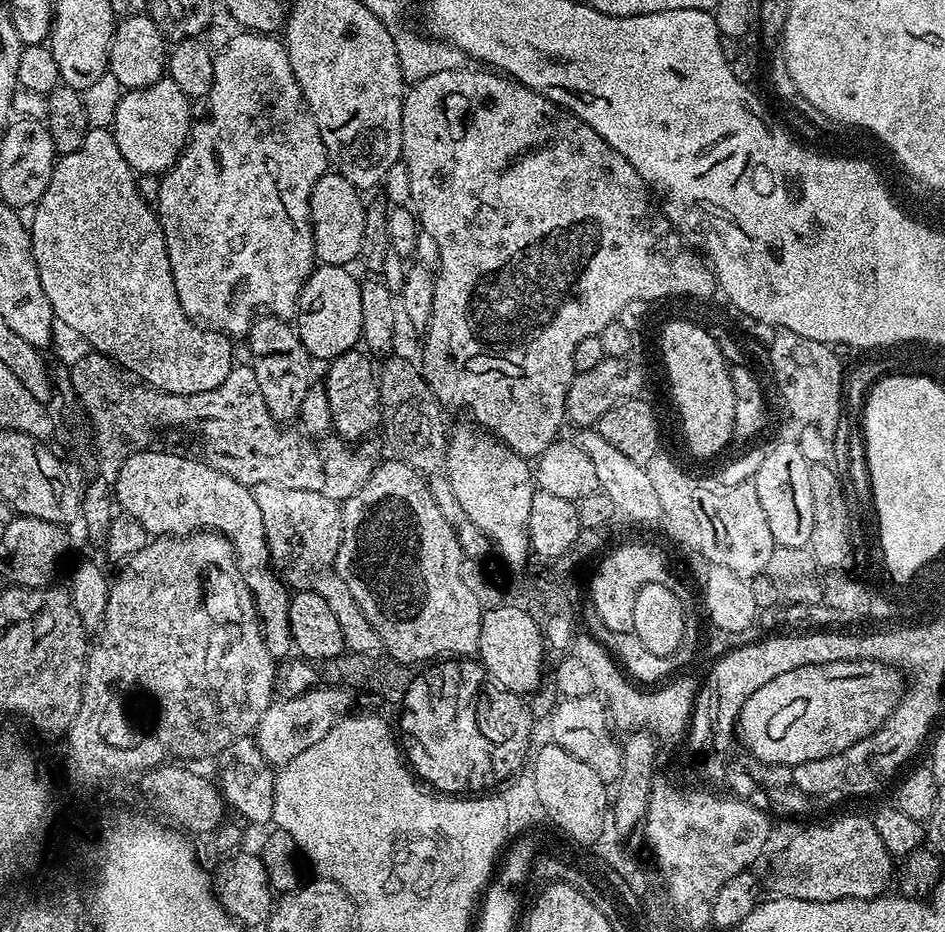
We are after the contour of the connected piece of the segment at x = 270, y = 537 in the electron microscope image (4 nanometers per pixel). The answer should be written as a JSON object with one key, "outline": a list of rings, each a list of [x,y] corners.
{"outline":[[[262,482],[252,488],[252,493],[258,510],[262,510],[270,564],[280,579],[289,589],[322,594],[322,598],[330,602],[330,610],[334,610],[334,618],[338,618],[338,626],[342,626],[347,651],[379,653],[382,648],[380,635],[370,626],[366,614],[362,614],[345,577],[336,573],[336,555],[340,548],[342,552],[342,537],[346,532],[340,517],[341,505],[322,494],[314,494],[314,490],[290,490],[287,482]]]}

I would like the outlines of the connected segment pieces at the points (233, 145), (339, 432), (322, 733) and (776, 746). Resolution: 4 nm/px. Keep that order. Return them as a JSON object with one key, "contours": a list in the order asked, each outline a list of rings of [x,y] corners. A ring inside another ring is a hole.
{"contours":[[[[240,30],[237,33],[237,36],[232,36],[225,42],[221,52],[217,51],[214,55],[214,82],[206,97],[208,117],[205,120],[197,119],[193,123],[184,151],[176,163],[159,177],[160,189],[156,192],[156,200],[154,199],[154,211],[162,226],[166,254],[182,310],[191,320],[199,322],[205,328],[211,328],[214,332],[223,332],[229,338],[247,337],[252,321],[263,312],[281,318],[295,317],[300,292],[308,281],[308,275],[318,264],[310,218],[310,194],[318,178],[322,178],[330,168],[322,134],[318,134],[314,114],[294,78],[294,70],[290,70],[288,49],[285,48],[283,39],[272,34],[257,34],[247,30]]],[[[353,350],[334,358],[328,365],[328,377],[322,380],[326,390],[326,396],[329,398],[330,414],[332,415],[331,427],[336,428],[335,435],[345,442],[360,442],[372,431],[381,427],[380,412],[380,377],[378,375],[377,365],[372,365],[373,357],[364,350]]],[[[317,686],[308,689],[300,697],[273,699],[254,733],[258,752],[269,766],[289,764],[298,758],[298,754],[314,746],[314,742],[322,742],[328,731],[353,711],[352,697],[353,693],[344,687]]],[[[855,660],[854,662],[830,662],[829,664],[807,664],[806,666],[798,666],[794,670],[786,670],[786,674],[778,674],[770,682],[766,682],[766,686],[758,686],[758,690],[754,690],[754,694],[750,694],[750,698],[746,698],[746,702],[740,711],[740,719],[738,727],[740,727],[740,740],[745,744],[746,752],[762,763],[782,764],[795,766],[798,764],[810,763],[814,760],[824,759],[827,756],[838,754],[842,750],[846,750],[850,746],[854,746],[854,742],[864,740],[872,732],[876,732],[888,720],[888,715],[896,709],[896,705],[902,699],[902,679],[901,673],[893,668],[890,664],[880,664],[876,660]]]]}

